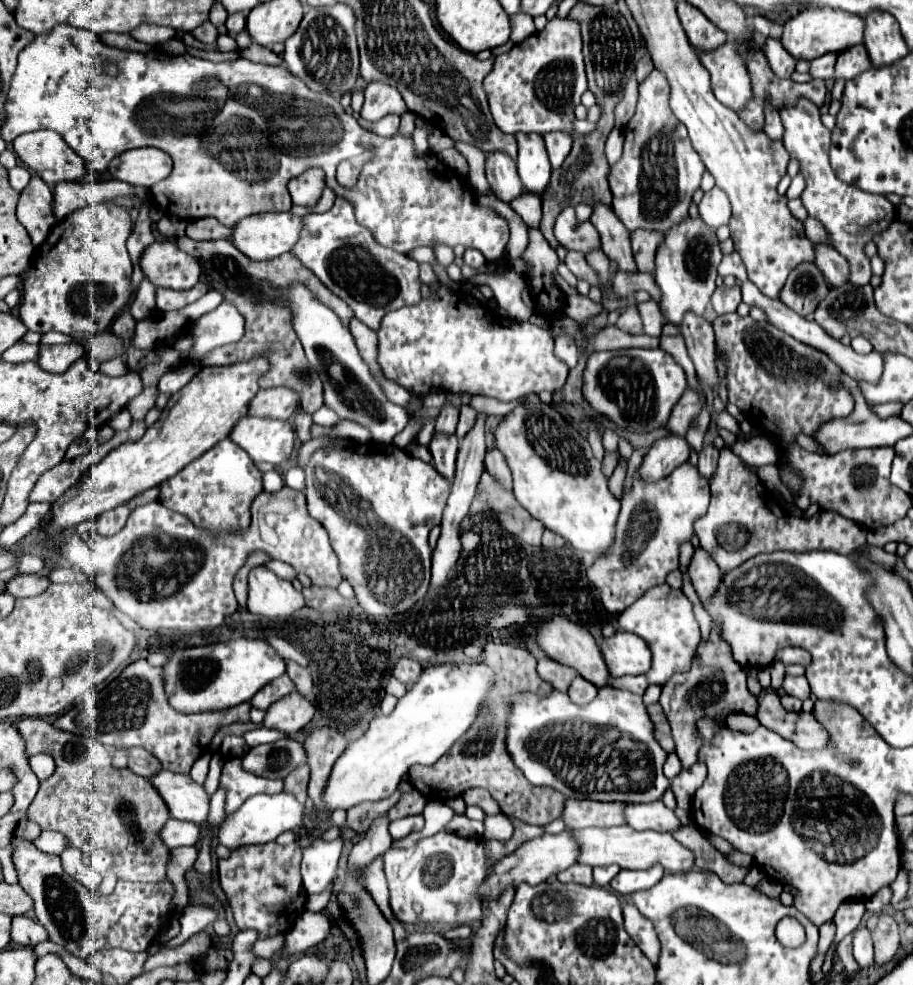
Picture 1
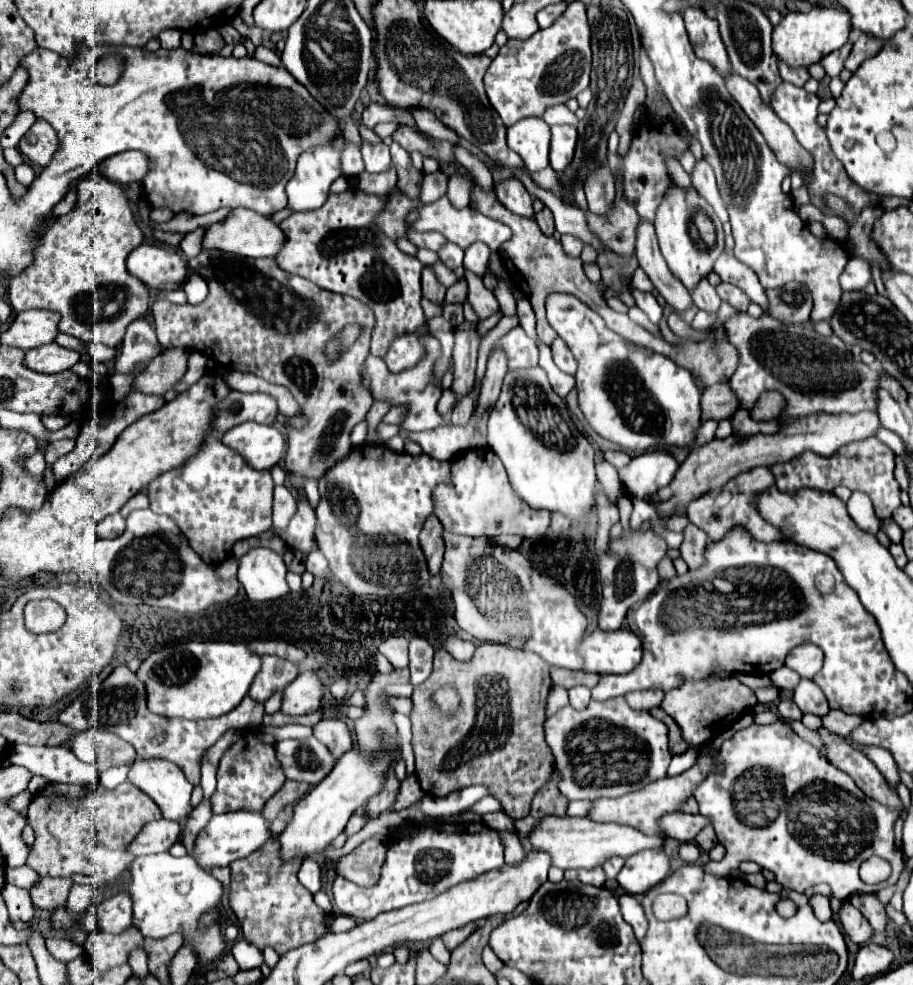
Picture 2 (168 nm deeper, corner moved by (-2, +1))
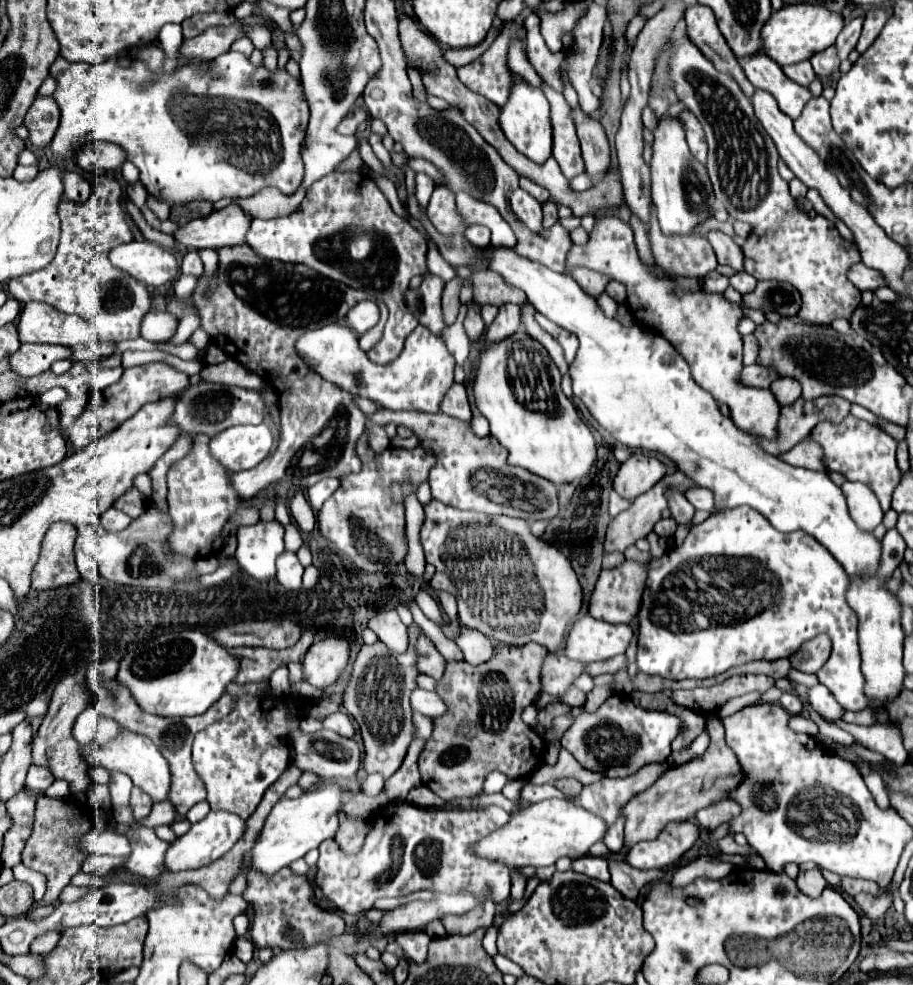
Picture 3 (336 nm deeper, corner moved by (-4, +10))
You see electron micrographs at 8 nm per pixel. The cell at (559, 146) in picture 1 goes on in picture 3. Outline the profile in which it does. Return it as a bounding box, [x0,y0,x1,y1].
[541,81,585,179]

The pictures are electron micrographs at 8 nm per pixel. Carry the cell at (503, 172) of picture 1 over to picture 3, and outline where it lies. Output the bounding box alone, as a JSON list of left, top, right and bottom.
[511,189,543,233]

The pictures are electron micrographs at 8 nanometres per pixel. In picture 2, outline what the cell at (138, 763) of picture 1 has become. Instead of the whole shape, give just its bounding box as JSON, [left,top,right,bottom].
[71,730,137,772]

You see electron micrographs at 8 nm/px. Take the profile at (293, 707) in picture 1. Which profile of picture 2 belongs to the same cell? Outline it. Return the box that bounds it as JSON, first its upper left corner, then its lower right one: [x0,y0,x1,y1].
[281,672,323,716]

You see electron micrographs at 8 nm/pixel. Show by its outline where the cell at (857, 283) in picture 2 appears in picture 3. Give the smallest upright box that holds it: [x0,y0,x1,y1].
[849,263,889,293]

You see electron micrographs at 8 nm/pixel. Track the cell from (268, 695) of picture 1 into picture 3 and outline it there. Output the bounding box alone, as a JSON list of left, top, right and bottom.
[227,629,315,683]

